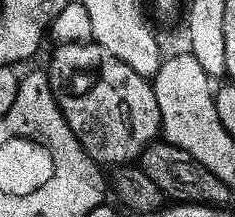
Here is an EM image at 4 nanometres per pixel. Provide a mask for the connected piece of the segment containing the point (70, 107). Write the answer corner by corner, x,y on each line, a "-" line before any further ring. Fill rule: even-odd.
83,41
63,45
51,57
49,84
61,116
67,120
83,150
100,166
123,167
138,162
148,144
160,136
155,86
105,47

